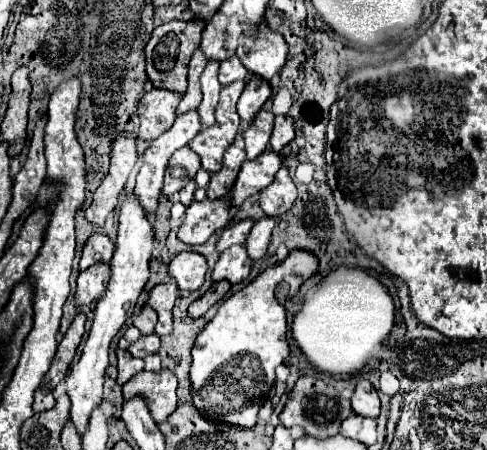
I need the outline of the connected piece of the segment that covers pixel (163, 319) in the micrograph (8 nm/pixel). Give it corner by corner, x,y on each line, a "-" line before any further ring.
174,282
158,284
150,290
146,304
158,314
158,322
156,322
158,336
172,334
172,308
176,302
176,294
178,294
178,286

